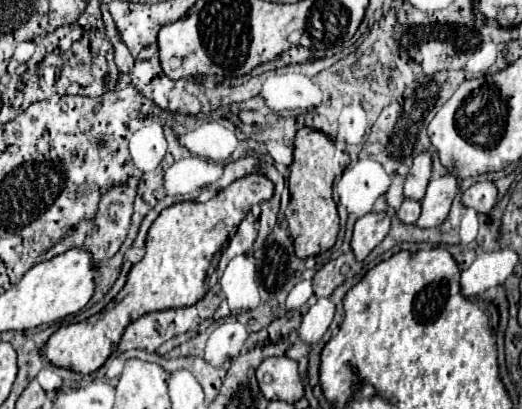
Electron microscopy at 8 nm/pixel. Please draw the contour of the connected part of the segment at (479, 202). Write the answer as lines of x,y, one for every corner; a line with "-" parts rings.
478,181
462,193
460,201
464,203
464,207
472,207
478,213
488,213
494,207
494,203
498,201
496,195
498,195
498,191
492,181

